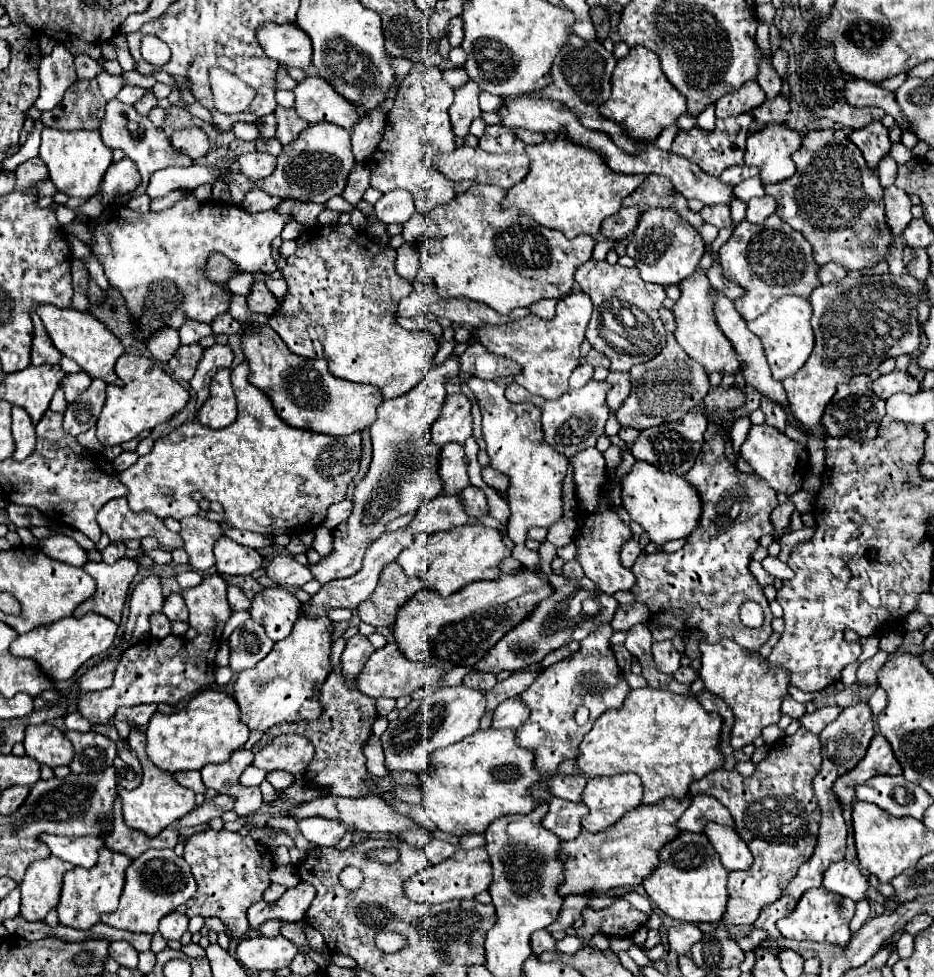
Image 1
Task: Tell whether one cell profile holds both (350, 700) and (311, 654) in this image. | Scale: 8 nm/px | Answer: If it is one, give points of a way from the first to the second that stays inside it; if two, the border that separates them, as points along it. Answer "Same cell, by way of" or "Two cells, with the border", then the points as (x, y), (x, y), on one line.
Two cells, with the border (297, 722), (317, 720), (324, 713), (320, 702), (320, 687), (324, 685), (332, 671), (330, 664), (332, 639)

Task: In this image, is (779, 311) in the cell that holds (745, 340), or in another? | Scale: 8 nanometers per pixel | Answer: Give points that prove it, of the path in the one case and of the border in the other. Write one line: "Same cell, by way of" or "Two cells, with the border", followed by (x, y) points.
Two cells, with the border (747, 322), (747, 327), (758, 337), (758, 340), (761, 340), (766, 355), (766, 360), (768, 361), (772, 376), (776, 378), (777, 381), (782, 382)

